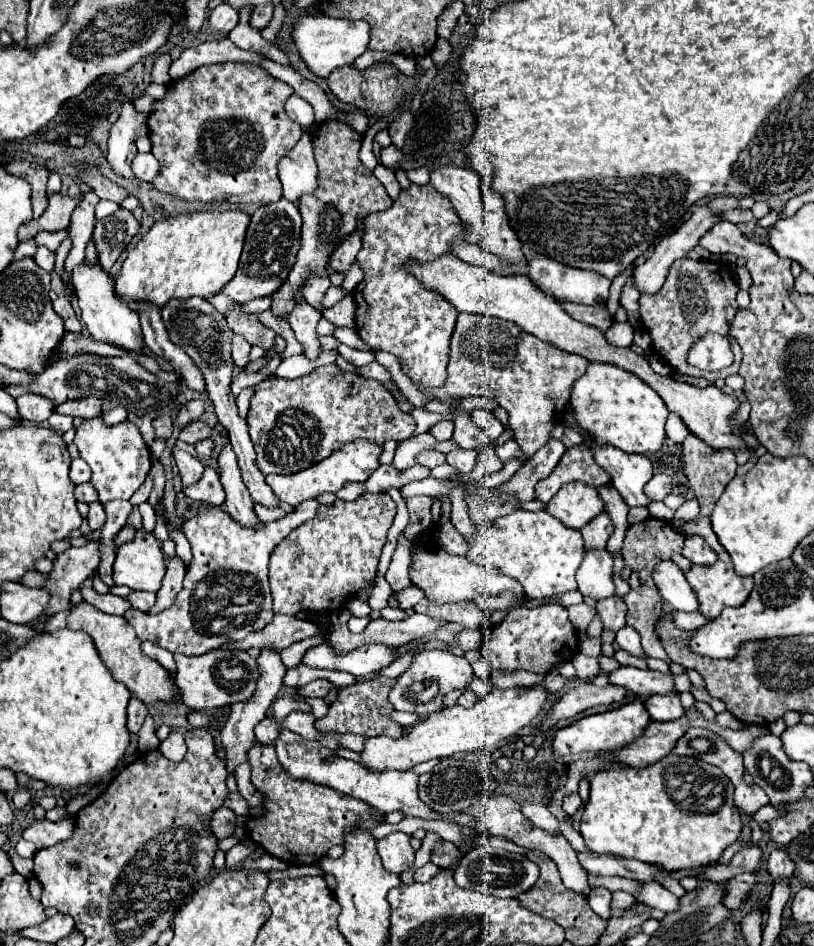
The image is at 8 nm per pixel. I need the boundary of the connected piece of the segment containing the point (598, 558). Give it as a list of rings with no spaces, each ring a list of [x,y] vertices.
[[[606,549],[584,551],[584,559],[576,571],[578,591],[584,597],[606,599],[614,595],[612,555]]]

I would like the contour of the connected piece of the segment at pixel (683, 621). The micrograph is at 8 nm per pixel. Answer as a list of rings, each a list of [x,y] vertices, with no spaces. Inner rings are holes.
[[[676,611],[676,613],[674,613],[674,623],[676,623],[680,629],[690,629],[690,631],[694,631],[694,629],[700,629],[700,625],[706,625],[706,621],[712,621],[712,619],[702,617],[698,611],[694,611],[694,613],[680,613],[680,611]]]

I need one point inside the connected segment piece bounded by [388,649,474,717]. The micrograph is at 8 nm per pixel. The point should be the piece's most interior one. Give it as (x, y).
(450, 672)

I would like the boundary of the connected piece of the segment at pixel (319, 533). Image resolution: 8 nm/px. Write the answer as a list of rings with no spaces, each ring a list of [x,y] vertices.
[[[364,493],[356,501],[336,499],[332,505],[320,505],[318,517],[294,529],[270,557],[274,613],[342,609],[348,595],[358,595],[376,579],[380,553],[395,515],[396,503],[386,493]]]

